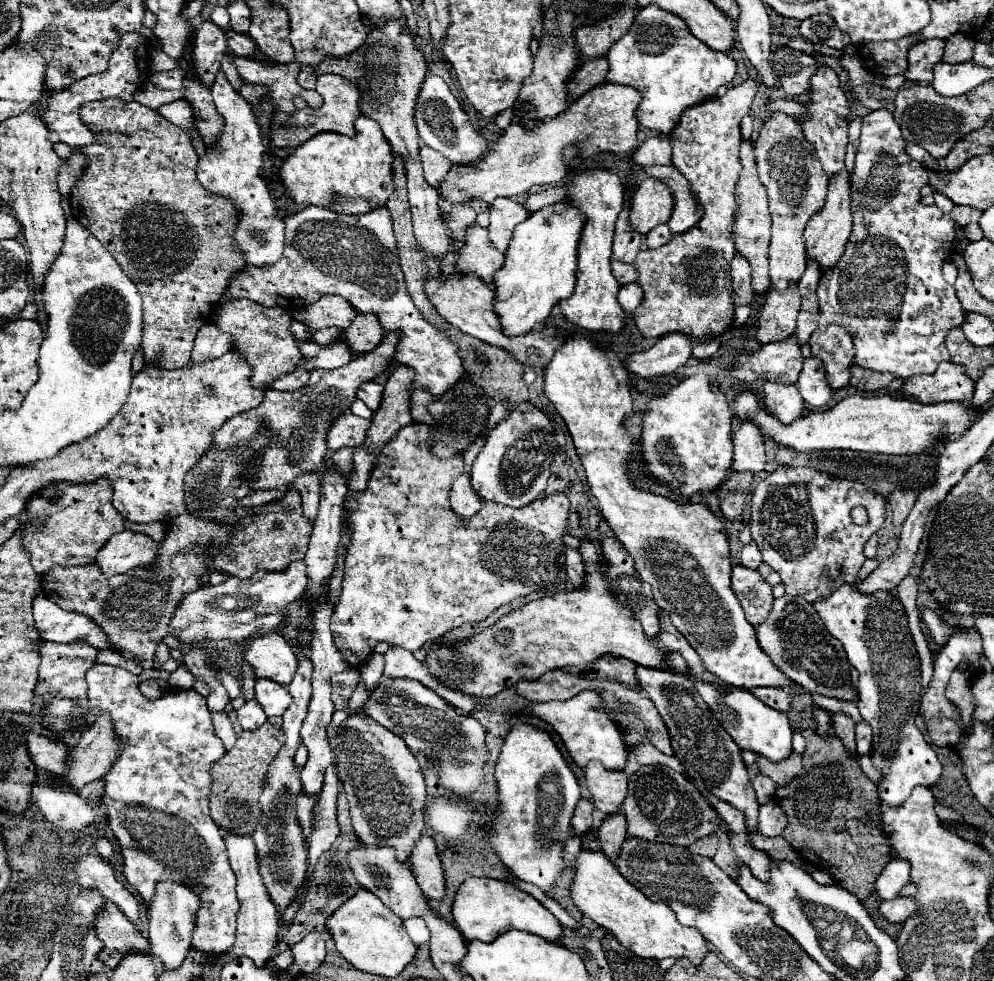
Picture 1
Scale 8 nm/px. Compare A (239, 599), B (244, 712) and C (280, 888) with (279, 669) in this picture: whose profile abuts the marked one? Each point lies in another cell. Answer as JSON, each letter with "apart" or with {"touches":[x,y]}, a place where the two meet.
{"A":{"touches":[264,632]},"B":"apart","C":{"touches":[296,666]}}

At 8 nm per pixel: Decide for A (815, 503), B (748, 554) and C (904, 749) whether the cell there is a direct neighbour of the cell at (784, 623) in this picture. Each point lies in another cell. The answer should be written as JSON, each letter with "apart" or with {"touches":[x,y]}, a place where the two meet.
{"A":{"touches":[799,596]},"B":"apart","C":{"touches":[832,634]}}

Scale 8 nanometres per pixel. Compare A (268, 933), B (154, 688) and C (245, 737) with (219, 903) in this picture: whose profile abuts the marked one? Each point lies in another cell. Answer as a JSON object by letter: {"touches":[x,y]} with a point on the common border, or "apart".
{"A":{"touches":[235,891]},"B":{"touches":[147,697]},"C":{"touches":[209,793]}}

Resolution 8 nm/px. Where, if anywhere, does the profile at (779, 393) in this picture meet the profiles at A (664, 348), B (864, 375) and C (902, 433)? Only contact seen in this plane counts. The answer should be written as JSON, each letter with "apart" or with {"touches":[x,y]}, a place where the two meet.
{"A":"apart","B":"apart","C":{"touches":[778,416]}}

